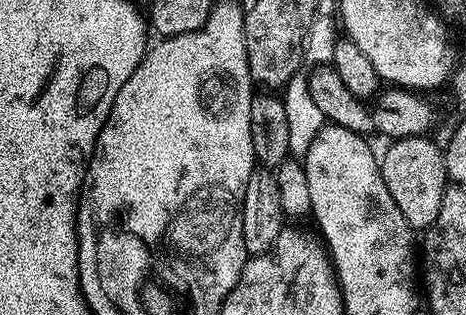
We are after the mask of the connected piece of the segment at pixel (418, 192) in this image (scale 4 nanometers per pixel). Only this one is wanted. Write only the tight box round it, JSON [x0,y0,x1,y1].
[380,136,446,232]

